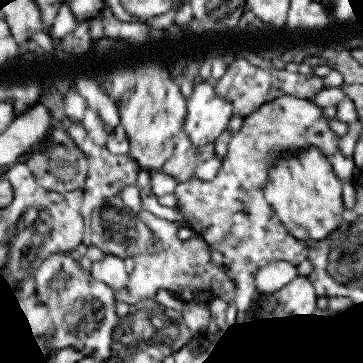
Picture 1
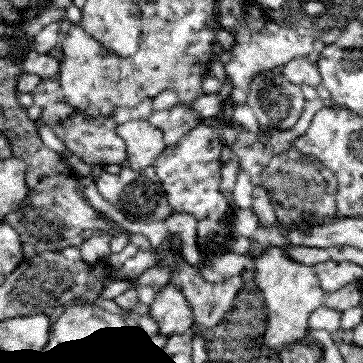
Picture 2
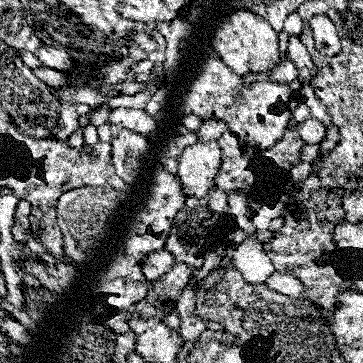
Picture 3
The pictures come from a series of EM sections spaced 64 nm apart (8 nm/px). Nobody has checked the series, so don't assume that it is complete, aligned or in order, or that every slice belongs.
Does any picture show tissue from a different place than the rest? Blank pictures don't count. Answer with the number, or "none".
none

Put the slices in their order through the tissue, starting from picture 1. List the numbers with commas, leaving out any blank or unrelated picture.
1, 2, 3

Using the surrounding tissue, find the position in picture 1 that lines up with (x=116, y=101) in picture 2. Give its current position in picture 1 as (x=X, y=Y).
(x=244, y=136)

